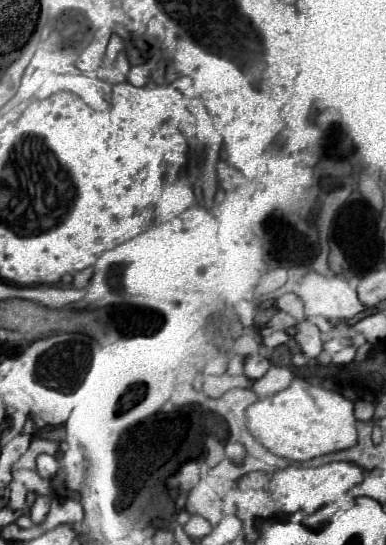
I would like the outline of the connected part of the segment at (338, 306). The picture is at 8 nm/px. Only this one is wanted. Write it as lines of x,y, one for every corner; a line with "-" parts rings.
315,271
305,273
297,285
297,297
305,305
309,317
341,319
353,317
365,309
357,299
355,289
341,277
325,277

